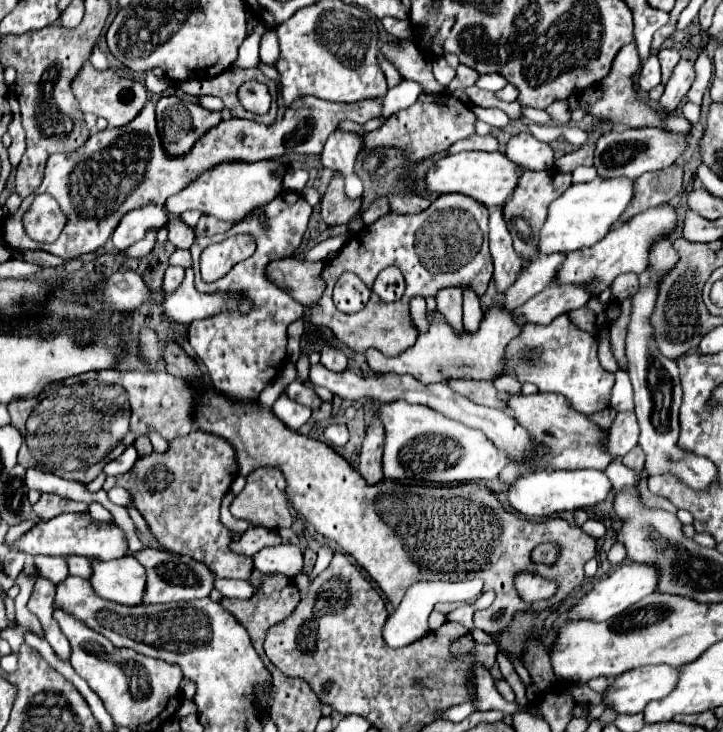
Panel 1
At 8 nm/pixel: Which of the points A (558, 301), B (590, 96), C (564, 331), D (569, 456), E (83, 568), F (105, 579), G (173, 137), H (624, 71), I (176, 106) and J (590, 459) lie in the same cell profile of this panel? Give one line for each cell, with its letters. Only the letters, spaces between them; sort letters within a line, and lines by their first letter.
A
B H
C
D J
E
F
G I

